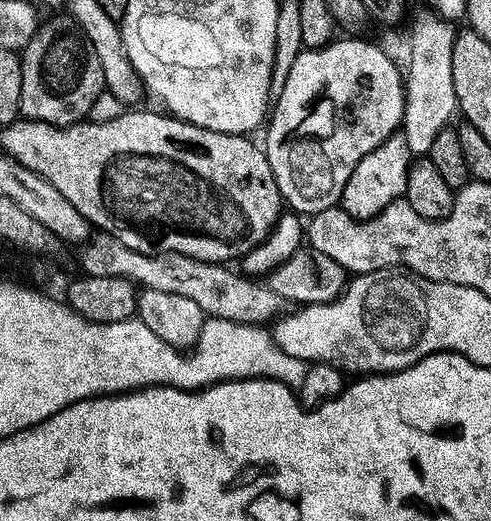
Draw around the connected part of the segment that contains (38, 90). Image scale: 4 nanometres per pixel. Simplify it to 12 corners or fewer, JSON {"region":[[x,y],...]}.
{"region":[[44,21],[22,51],[21,115],[86,123],[107,90],[70,21]]}

